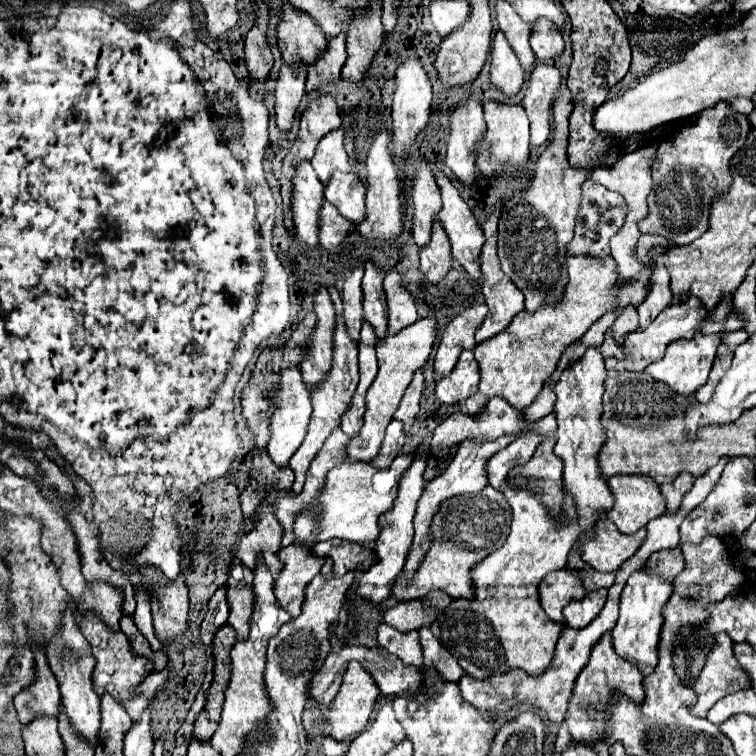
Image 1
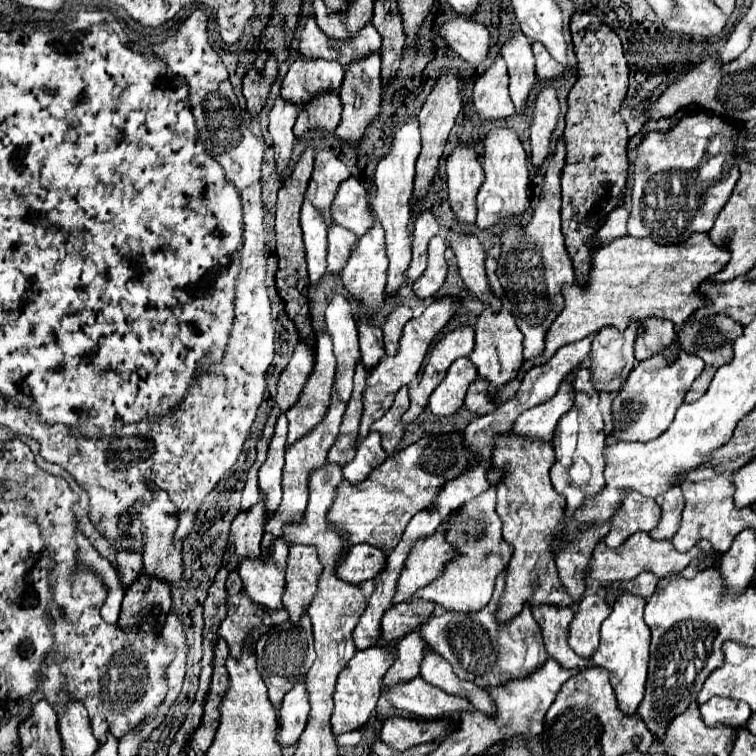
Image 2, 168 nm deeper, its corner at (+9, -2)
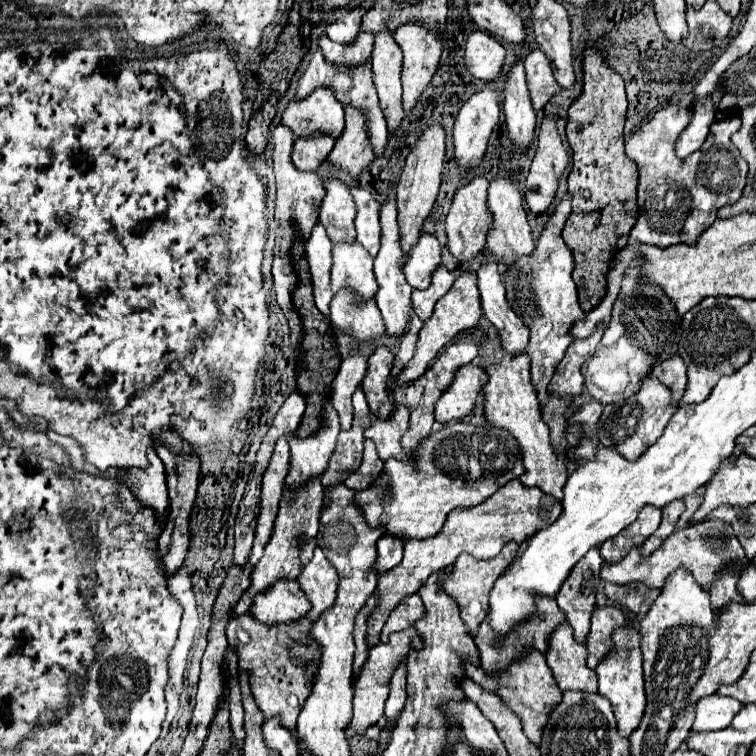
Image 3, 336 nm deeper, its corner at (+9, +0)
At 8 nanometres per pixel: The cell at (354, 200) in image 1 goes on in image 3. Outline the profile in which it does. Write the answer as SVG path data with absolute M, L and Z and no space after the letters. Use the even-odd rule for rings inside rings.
M361 186L351 188L351 196L357 206L357 216L355 216L355 228L357 228L357 242L363 244L363 248L371 254L377 256L379 250L379 236L381 236L381 226L379 226L379 204L371 196L369 190Z

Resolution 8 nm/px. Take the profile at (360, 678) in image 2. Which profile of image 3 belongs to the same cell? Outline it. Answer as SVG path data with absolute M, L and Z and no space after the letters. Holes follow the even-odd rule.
M407 628L401 630L397 634L393 634L389 638L387 644L377 644L369 650L369 656L361 668L361 672L353 678L351 688L353 688L353 718L351 722L345 726L345 734L347 736L355 736L355 734L363 734L365 728L373 726L381 716L383 716L383 708L385 708L385 700L389 694L389 678L393 674L393 670L397 668L397 664L401 662L403 656L407 656L407 652L411 648L421 648L419 642L419 634L415 632L415 628Z

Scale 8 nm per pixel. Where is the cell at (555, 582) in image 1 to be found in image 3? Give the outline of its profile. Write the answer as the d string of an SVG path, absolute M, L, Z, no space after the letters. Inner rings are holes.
M567 622L557 626L557 632L549 636L549 652L547 652L547 664L553 672L553 678L561 690L587 690L597 692L597 674L585 664L587 650L581 642L573 638L573 628L569 628Z

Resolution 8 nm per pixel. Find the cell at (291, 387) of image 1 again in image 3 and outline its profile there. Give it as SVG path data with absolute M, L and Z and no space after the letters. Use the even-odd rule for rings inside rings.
M279 438L271 456L271 462L263 474L261 484L261 508L257 516L257 528L255 528L255 542L251 550L251 564L255 566L259 558L263 556L263 548L269 542L273 522L279 510L281 492L285 486L285 476L289 470L289 444L285 438Z

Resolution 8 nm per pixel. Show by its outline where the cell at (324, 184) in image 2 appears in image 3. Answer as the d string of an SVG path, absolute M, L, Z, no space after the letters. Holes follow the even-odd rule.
M323 180L325 198L319 208L319 222L325 226L331 242L351 242L355 240L355 204L349 194L349 188L337 180Z

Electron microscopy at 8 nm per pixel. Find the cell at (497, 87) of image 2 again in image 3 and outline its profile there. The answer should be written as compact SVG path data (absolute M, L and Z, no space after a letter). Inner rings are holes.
M483 88L481 92L473 94L459 110L455 128L453 128L453 144L455 144L455 158L463 172L467 168L479 166L479 162L485 154L485 148L487 148L487 138L499 122L499 114L501 114L501 94L497 88Z

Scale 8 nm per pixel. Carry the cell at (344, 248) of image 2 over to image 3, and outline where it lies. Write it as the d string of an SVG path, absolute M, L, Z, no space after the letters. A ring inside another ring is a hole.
M341 242L333 246L333 268L331 268L333 292L351 288L361 300L377 294L377 280L373 276L373 258L357 242Z

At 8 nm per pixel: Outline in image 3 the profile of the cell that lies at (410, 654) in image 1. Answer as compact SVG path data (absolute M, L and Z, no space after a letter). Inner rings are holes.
M403 660L389 680L389 698L387 698L387 704L385 704L385 716L389 720L397 720L399 712L405 706L405 698L407 698L407 694L405 694L405 682L407 682L405 668L407 668L407 662Z

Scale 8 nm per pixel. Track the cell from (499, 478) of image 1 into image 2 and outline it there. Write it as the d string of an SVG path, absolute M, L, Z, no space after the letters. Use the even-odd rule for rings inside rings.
M569 376L565 378L565 382L561 382L553 398L539 406L533 406L531 410L525 410L525 414L517 418L513 432L527 438L541 438L549 442L553 438L559 418L565 412L569 412L571 406L573 406L573 378Z

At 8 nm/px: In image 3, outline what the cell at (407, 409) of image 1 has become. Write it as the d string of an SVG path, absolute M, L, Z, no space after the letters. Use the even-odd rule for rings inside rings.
M395 404L391 416L377 418L365 430L365 438L371 438L375 442L381 460L389 460L389 458L401 460L403 458L403 448L399 440L407 430L407 422L409 422L409 410L403 404Z

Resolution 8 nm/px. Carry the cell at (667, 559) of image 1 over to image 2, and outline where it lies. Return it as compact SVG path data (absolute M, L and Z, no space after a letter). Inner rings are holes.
M639 574L639 576L637 576L635 580L631 580L631 582L621 582L619 588L621 588L623 592L649 598L649 596L655 592L657 582L659 582L659 578L653 578L653 574Z

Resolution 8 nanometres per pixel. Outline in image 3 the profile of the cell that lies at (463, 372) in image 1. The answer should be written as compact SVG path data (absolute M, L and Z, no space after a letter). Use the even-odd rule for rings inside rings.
M465 364L457 370L451 386L441 394L435 404L435 420L445 424L449 420L459 420L467 416L481 392L481 386L487 382L487 374L481 366Z

